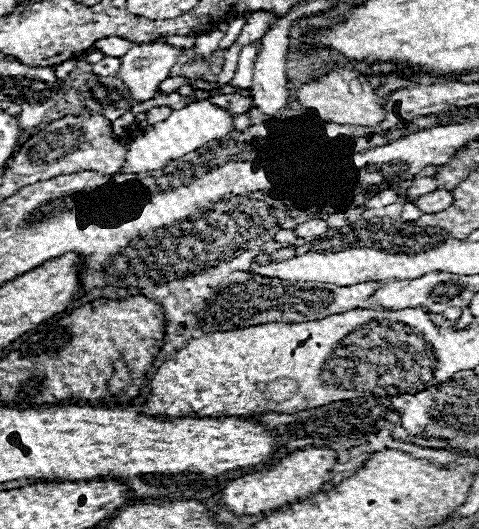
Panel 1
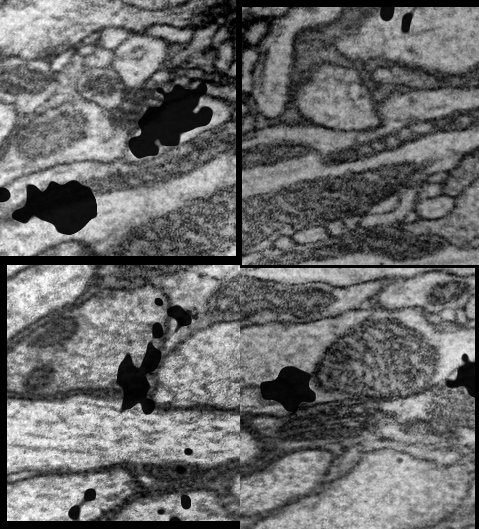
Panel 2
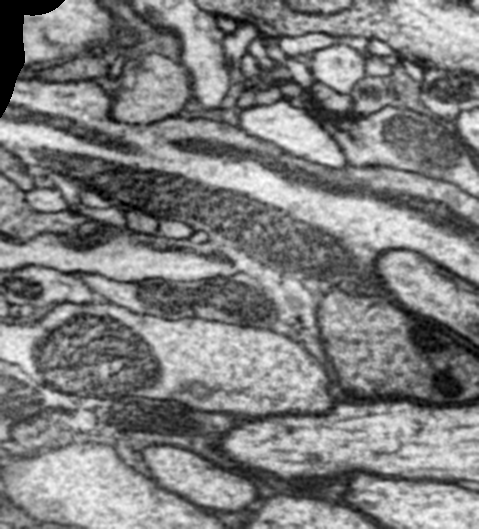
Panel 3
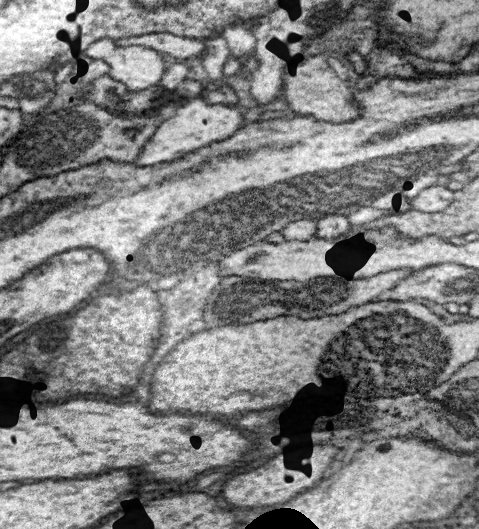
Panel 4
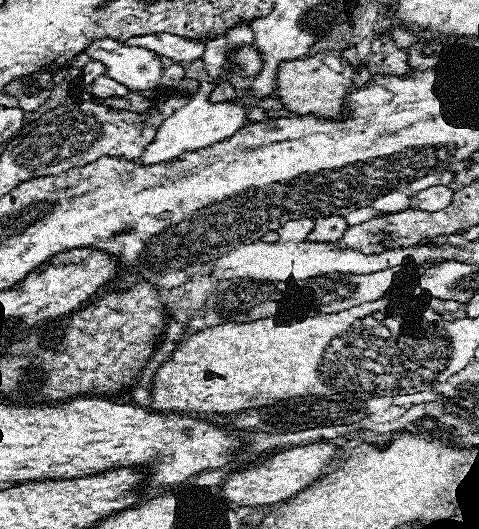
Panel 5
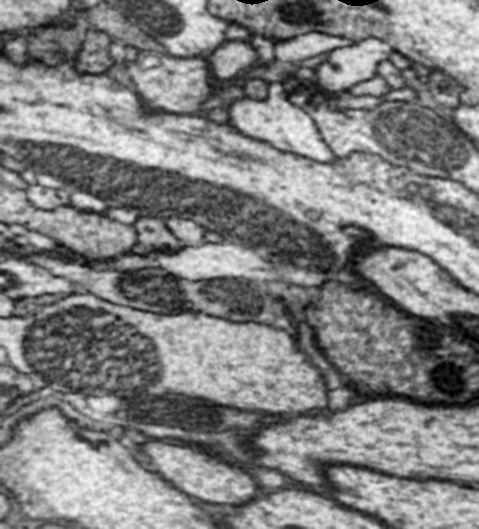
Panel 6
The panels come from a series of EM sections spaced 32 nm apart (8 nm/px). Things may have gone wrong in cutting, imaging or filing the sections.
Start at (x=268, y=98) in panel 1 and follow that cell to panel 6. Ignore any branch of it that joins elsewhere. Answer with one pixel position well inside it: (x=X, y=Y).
(x=174, y=14)

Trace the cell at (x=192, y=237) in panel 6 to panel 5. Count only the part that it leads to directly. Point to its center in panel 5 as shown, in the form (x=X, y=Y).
(x=295, y=231)

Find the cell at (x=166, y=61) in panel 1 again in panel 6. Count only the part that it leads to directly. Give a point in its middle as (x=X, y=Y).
(x=346, y=66)

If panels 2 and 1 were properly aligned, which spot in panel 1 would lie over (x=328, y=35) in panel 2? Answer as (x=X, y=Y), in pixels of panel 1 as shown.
(x=326, y=29)

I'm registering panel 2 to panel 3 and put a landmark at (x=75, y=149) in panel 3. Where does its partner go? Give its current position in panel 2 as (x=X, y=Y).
(x=405, y=155)

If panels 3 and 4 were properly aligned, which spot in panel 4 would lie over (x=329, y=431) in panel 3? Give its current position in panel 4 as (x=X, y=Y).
(x=149, y=431)

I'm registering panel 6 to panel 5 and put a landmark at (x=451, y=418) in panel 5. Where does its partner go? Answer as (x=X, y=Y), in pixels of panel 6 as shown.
(x=27, y=418)

